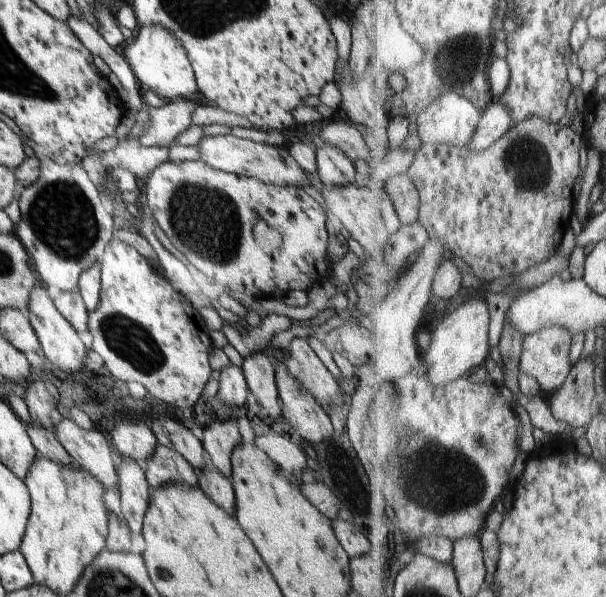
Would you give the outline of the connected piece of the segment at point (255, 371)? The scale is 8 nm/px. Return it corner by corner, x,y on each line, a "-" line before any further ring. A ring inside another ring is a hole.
257,351
246,356
242,362
242,372
247,382
248,390
253,392
258,406
261,406
269,418
281,418
279,392
276,384
274,364
269,359
268,351

